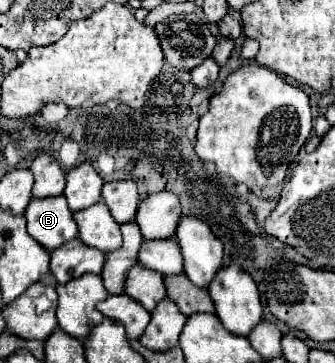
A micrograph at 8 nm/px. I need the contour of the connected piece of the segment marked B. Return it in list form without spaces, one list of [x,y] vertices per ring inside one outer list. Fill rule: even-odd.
[[[63,195],[45,199],[33,197],[31,203],[27,205],[25,219],[27,233],[49,251],[77,237],[77,223]]]

